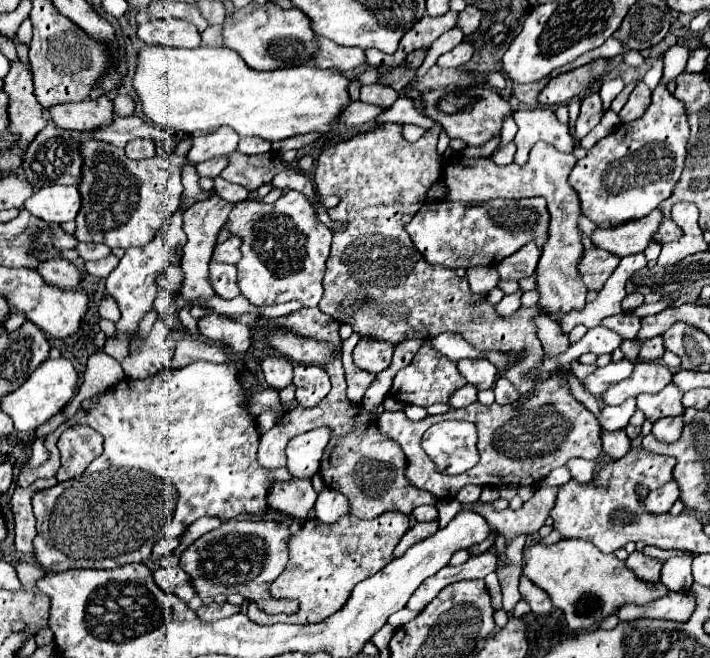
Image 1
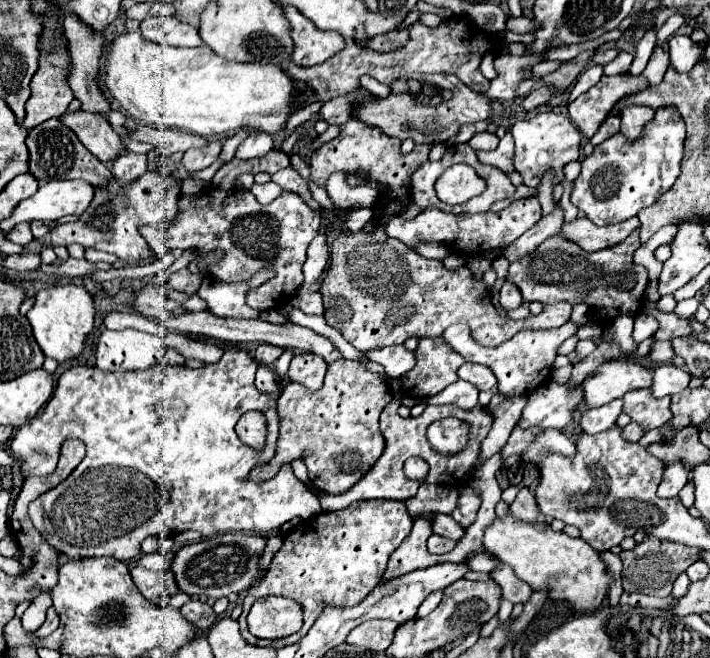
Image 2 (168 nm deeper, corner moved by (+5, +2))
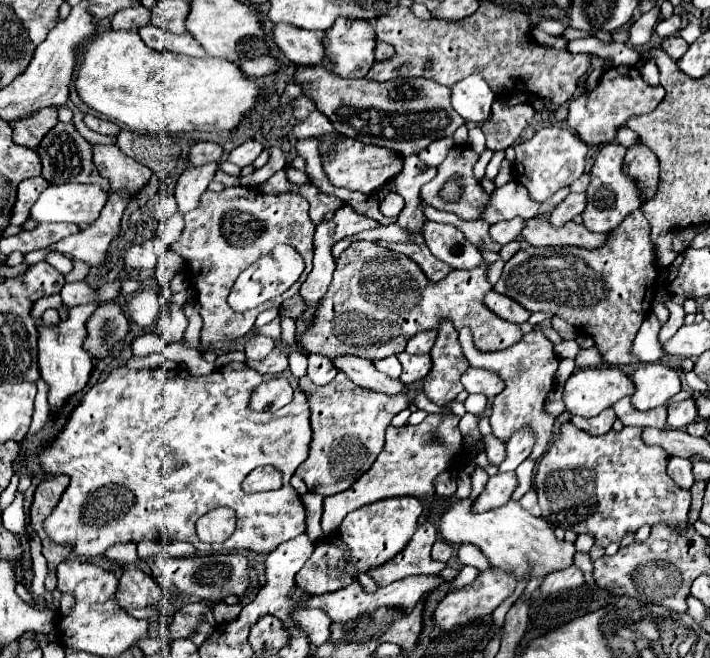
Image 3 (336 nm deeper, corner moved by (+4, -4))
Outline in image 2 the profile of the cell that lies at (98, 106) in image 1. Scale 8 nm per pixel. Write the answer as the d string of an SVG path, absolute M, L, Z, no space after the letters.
M75 111L75 113L65 113L59 119L65 123L65 127L69 127L79 137L79 141L99 161L113 161L125 149L121 145L121 137L113 131L105 115Z

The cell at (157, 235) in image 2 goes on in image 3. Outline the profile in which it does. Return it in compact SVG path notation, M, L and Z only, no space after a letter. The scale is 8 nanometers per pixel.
M58 123L54 129L48 131L48 135L42 139L38 147L38 155L42 159L42 175L52 183L98 183L108 191L108 181L98 175L94 163L92 163L92 145L76 131L72 123Z

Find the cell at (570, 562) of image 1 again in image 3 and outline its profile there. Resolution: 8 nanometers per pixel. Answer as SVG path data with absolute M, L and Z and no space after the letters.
M476 469L472 473L472 493L468 499L452 499L448 509L440 517L440 537L450 545L464 545L472 543L482 551L482 555L490 561L492 567L508 569L516 575L518 581L522 581L524 573L530 571L532 577L546 575L550 571L566 569L574 563L576 547L568 541L558 541L554 535L554 529L544 517L534 517L528 511L520 507L518 501L508 501L506 505L498 509L490 509L486 513L474 513L472 501L478 499L482 489L486 487L486 471Z

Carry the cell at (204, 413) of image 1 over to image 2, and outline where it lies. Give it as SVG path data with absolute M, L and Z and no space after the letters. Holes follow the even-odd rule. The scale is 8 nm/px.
M229 349L221 361L199 369L169 365L165 361L145 371L123 373L109 373L89 365L67 369L59 377L59 385L43 413L17 429L9 443L23 475L33 469L53 469L59 447L69 437L77 437L87 445L87 455L79 467L29 505L29 517L35 529L57 553L69 559L115 557L129 561L141 555L139 545L151 535L173 537L193 529L203 535L213 535L215 531L255 531L269 537L273 529L279 529L293 517L309 519L319 515L319 497L293 475L291 465L281 465L273 479L249 479L253 467L269 463L275 455L279 433L275 401L269 401L269 397L255 387L257 367L257 361L247 351ZM247 411L261 411L267 419L263 449L253 449L237 439L235 423Z

